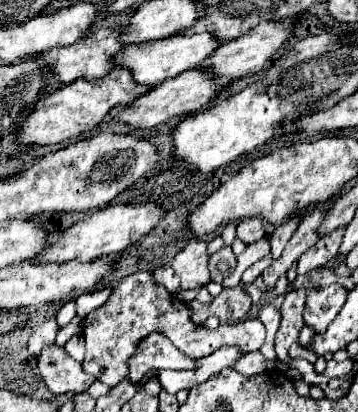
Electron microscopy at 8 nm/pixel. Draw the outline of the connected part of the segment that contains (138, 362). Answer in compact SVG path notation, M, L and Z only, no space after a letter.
M150 333L140 345L136 345L136 351L128 361L128 377L132 383L138 383L146 371L152 369L194 369L194 365L196 359L178 351L168 337L162 333Z

